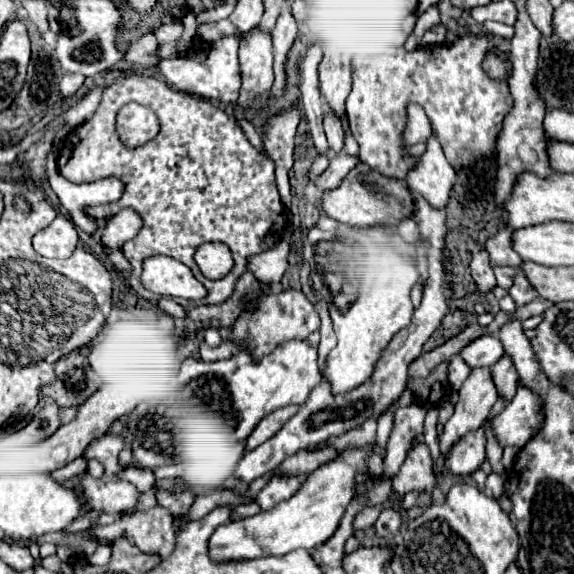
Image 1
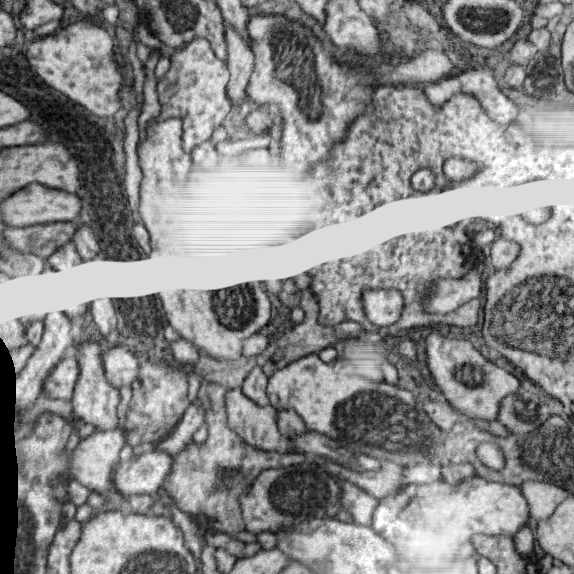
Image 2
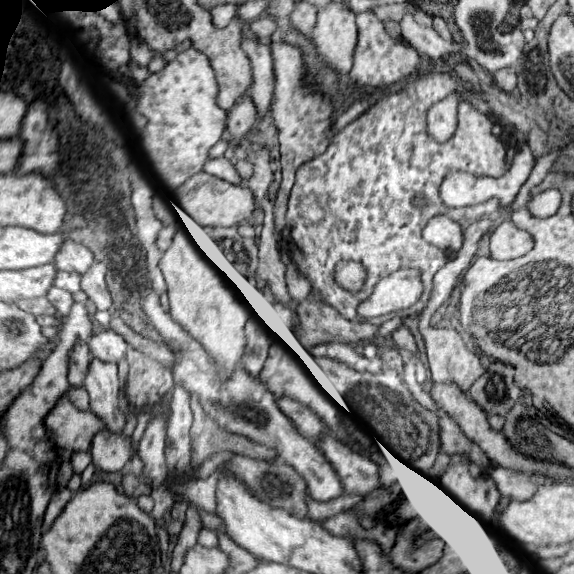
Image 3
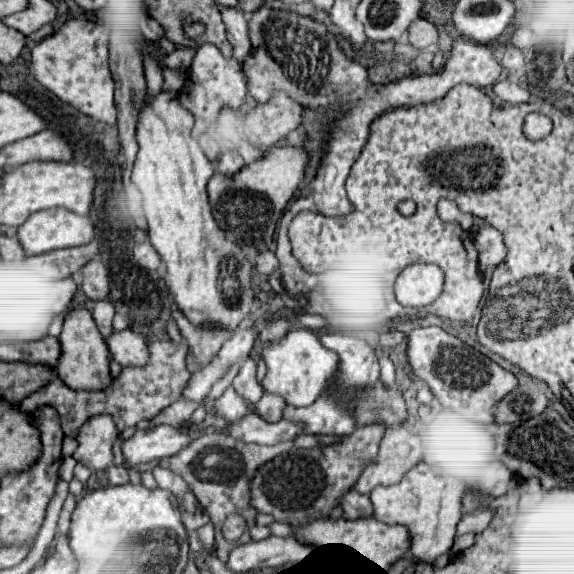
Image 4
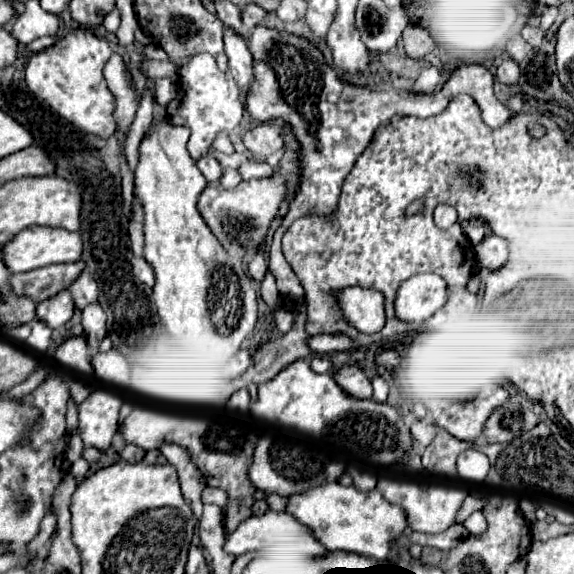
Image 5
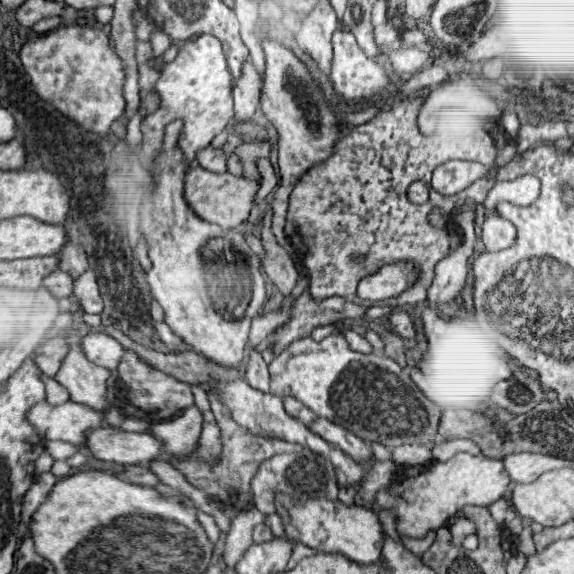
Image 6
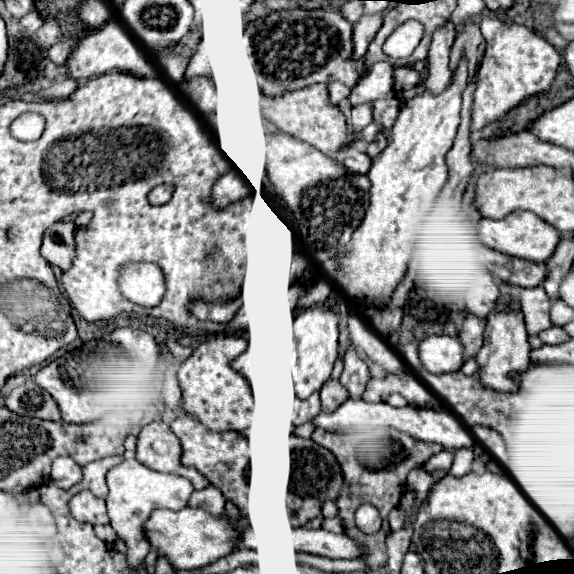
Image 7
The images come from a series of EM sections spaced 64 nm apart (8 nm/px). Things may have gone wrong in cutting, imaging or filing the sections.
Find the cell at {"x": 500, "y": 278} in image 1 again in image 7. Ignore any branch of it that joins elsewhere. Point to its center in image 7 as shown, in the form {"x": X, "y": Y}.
{"x": 534, "y": 304}

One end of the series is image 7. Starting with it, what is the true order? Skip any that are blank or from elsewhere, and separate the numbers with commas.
7, 4, 5, 2, 6, 3, 1

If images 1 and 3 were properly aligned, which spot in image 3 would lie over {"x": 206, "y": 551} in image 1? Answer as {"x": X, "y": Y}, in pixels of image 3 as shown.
{"x": 355, "y": 565}

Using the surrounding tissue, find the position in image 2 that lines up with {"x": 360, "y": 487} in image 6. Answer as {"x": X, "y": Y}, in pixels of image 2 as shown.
{"x": 360, "y": 506}

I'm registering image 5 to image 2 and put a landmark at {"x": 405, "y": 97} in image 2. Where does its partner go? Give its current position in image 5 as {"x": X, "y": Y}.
{"x": 402, "y": 124}

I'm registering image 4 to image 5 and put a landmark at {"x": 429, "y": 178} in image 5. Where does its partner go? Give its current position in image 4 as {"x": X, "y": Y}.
{"x": 432, "y": 169}

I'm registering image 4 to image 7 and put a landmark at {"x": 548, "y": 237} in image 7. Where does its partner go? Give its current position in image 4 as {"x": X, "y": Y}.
{"x": 35, "y": 231}

